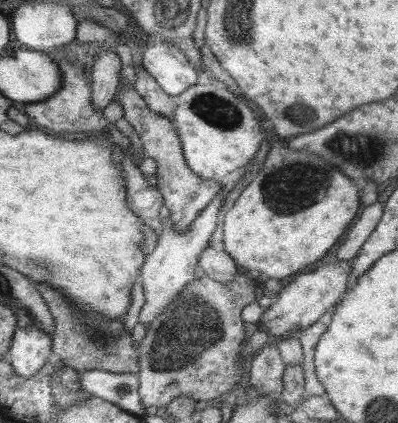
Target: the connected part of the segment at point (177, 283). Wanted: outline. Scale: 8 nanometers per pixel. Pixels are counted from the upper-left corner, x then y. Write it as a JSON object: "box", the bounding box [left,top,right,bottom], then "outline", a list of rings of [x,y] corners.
{"box":[138,185,227,324],"outline":[[[224,185],[223,191],[219,193],[204,208],[199,216],[191,223],[188,230],[184,232],[176,232],[172,228],[172,224],[166,221],[162,228],[162,234],[158,237],[157,245],[150,254],[146,254],[145,262],[138,272],[138,280],[143,285],[145,303],[141,309],[139,320],[141,324],[150,324],[150,322],[160,315],[165,306],[171,304],[176,296],[186,288],[187,284],[197,278],[198,269],[197,262],[202,255],[203,249],[207,248],[209,238],[215,228],[217,228],[217,218],[221,211],[221,205],[224,203],[227,186]]]}

